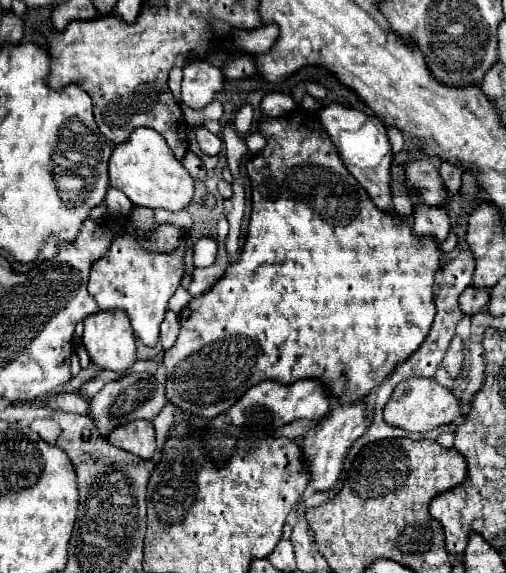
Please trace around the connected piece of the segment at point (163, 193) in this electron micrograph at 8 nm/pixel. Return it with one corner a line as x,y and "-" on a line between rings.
151,128
133,130
127,142
115,146
109,158
109,184
121,192
135,204
151,210
183,210
193,200
193,178
183,168
183,164
171,154
165,138

